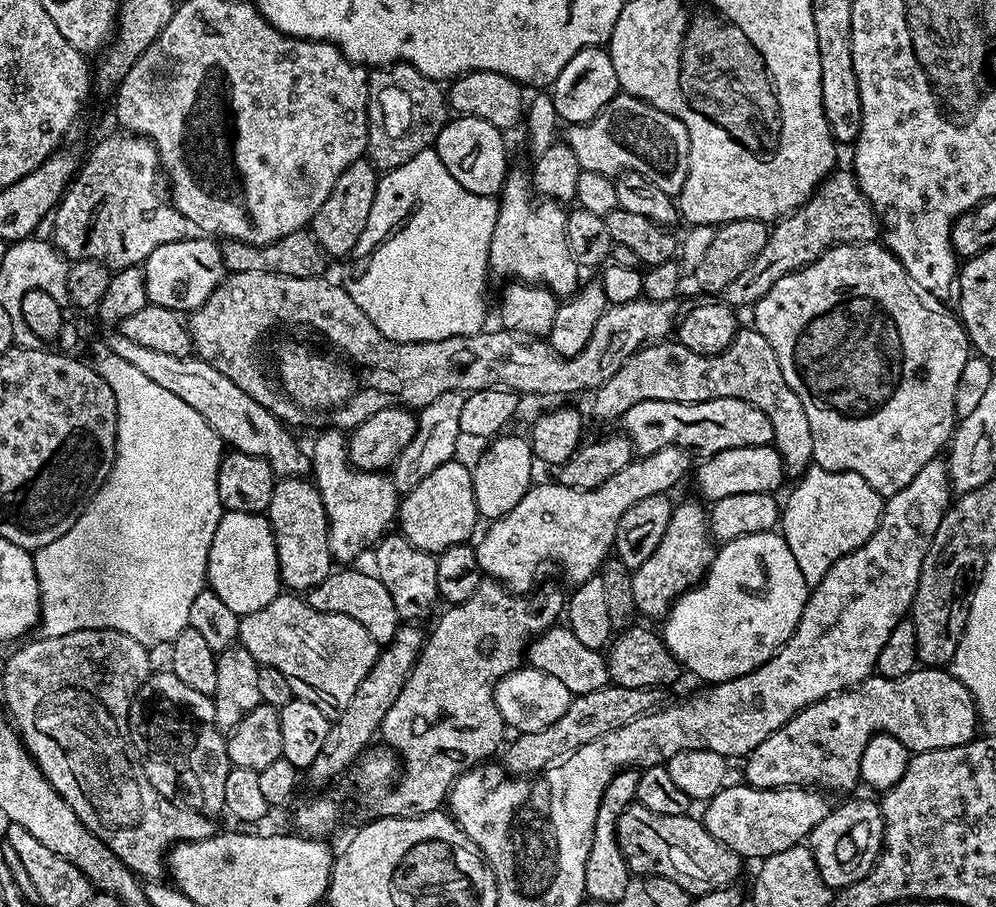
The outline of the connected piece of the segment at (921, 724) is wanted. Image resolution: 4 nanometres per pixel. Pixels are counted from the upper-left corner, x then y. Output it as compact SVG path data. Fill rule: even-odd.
M918 666L910 674L893 680L873 674L846 692L838 692L835 696L827 696L825 700L809 704L794 718L790 718L790 722L774 730L766 742L748 753L743 761L742 780L752 788L810 788L828 794L848 792L855 784L861 783L862 750L866 750L866 742L870 742L877 732L898 738L898 742L902 742L909 753L915 754L968 744L977 739L976 728L978 717L974 698L970 690L966 690L966 686L962 686L962 682L952 676L951 671L940 666Z

